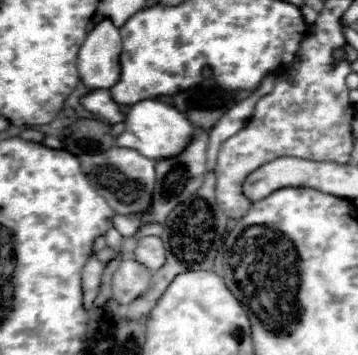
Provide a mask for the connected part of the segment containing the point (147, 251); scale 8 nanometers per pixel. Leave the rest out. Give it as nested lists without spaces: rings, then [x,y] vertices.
[[[147,236],[147,238],[141,238],[135,252],[133,252],[133,258],[143,264],[145,268],[149,270],[157,270],[159,266],[163,266],[165,262],[165,250],[163,250],[163,240],[157,238],[157,236]]]

